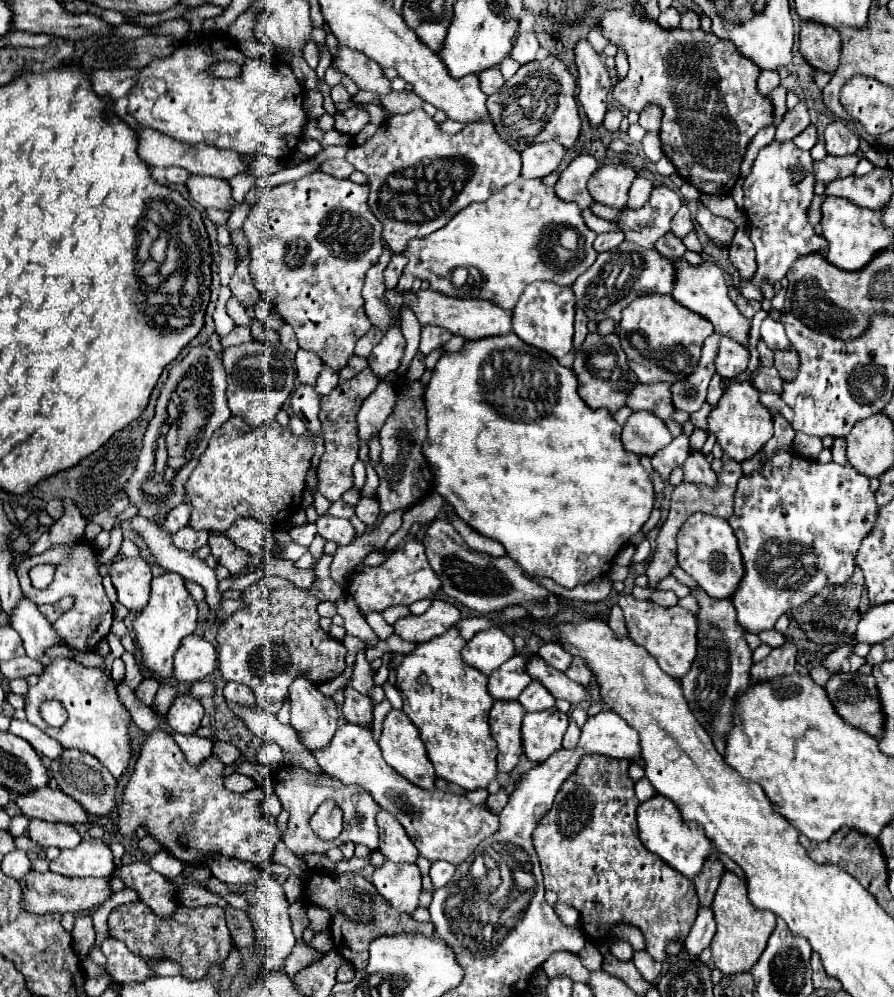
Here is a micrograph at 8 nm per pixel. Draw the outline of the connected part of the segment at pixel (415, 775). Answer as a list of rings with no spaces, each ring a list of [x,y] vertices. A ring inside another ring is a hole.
[[[388,711],[384,721],[382,721],[382,735],[378,739],[378,745],[380,745],[380,751],[382,751],[382,757],[386,759],[386,763],[398,771],[402,777],[406,777],[408,781],[412,781],[414,785],[420,785],[420,787],[426,787],[426,789],[432,789],[434,787],[434,767],[430,765],[430,759],[426,757],[426,751],[424,751],[424,745],[422,745],[422,739],[418,735],[418,729],[414,729],[412,721],[402,713],[402,711]]]

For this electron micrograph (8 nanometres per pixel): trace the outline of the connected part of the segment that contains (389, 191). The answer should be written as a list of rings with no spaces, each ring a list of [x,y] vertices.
[[[412,109],[412,111],[404,113],[404,115],[392,115],[392,117],[386,117],[386,119],[382,121],[382,125],[378,127],[378,131],[376,131],[370,139],[366,139],[362,145],[352,145],[352,147],[348,149],[348,153],[346,153],[346,161],[348,161],[356,171],[360,171],[360,173],[364,173],[364,175],[366,175],[366,179],[368,179],[368,189],[370,189],[368,205],[370,205],[372,213],[376,215],[376,219],[382,223],[382,227],[384,227],[384,229],[382,229],[382,237],[384,237],[386,245],[390,247],[390,251],[392,251],[394,255],[404,253],[404,251],[406,251],[406,247],[408,247],[408,241],[410,241],[410,239],[426,237],[426,235],[434,233],[436,229],[444,227],[444,225],[446,225],[446,223],[448,223],[448,221],[450,221],[450,219],[452,219],[460,209],[468,207],[468,205],[470,205],[470,203],[474,203],[474,201],[486,201],[492,193],[500,191],[500,189],[502,189],[504,185],[508,185],[510,181],[516,181],[516,179],[520,177],[520,167],[522,167],[520,153],[518,153],[516,149],[512,149],[510,145],[506,145],[506,143],[498,137],[498,133],[496,133],[494,123],[490,121],[490,117],[484,117],[484,119],[472,121],[472,123],[466,123],[466,125],[464,125],[464,129],[462,129],[460,133],[456,133],[456,135],[448,135],[448,133],[440,131],[440,129],[436,127],[434,119],[432,119],[432,117],[428,117],[422,109]]]

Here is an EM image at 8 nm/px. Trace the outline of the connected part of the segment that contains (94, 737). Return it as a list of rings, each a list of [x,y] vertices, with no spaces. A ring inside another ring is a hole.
[[[58,657],[58,659],[52,659],[52,663],[40,675],[38,685],[30,687],[24,699],[26,699],[28,721],[40,727],[42,731],[46,731],[58,743],[62,743],[62,747],[80,749],[84,753],[94,755],[114,777],[120,777],[128,769],[128,761],[132,755],[130,735],[128,735],[130,713],[122,709],[124,705],[116,695],[116,681],[110,675],[104,675],[100,669],[84,667],[72,659]],[[48,699],[60,701],[68,711],[68,721],[60,729],[50,727],[40,717],[40,703]],[[110,705],[118,705],[118,713],[114,713]]]

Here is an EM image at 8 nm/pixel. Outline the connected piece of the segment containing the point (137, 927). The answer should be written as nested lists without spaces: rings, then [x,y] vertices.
[[[134,901],[120,905],[108,915],[108,935],[112,939],[124,941],[126,947],[144,959],[170,959],[182,965],[182,977],[200,981],[208,975],[212,965],[222,963],[230,949],[234,947],[232,935],[226,927],[226,917],[222,907],[182,907],[174,911],[172,917],[158,917],[146,903]]]

